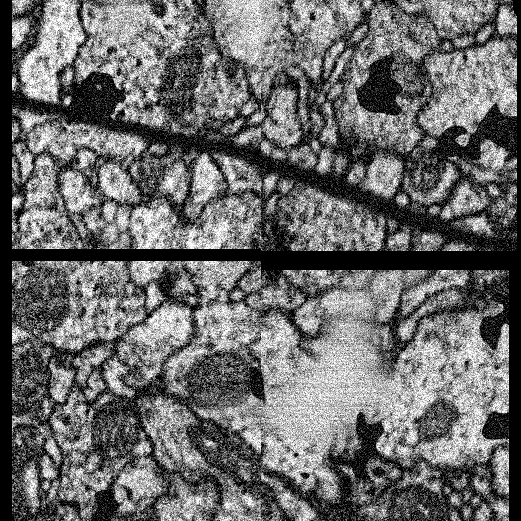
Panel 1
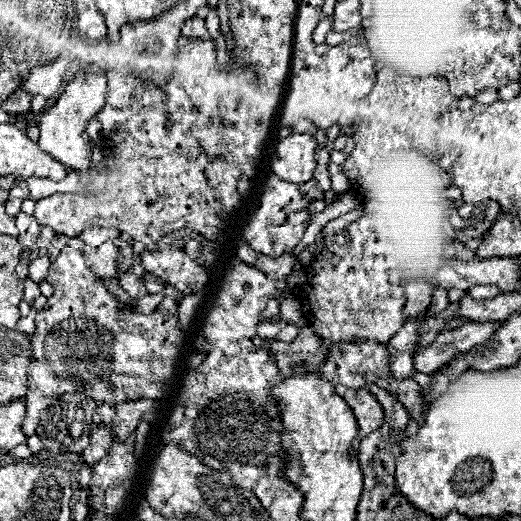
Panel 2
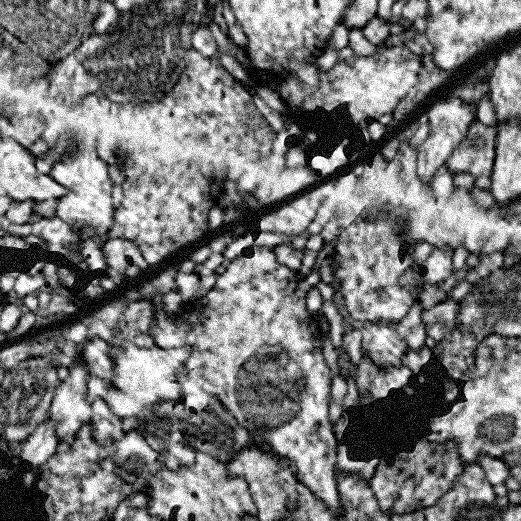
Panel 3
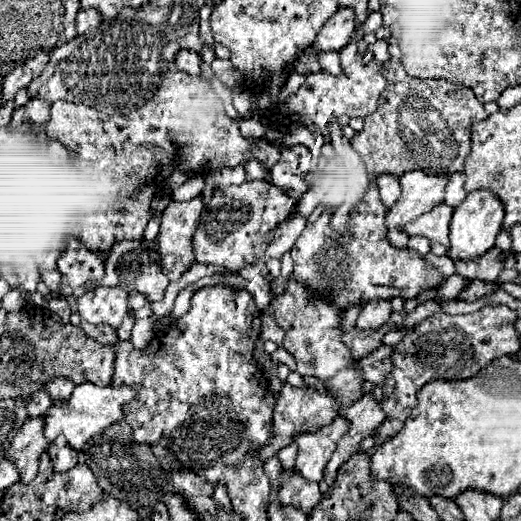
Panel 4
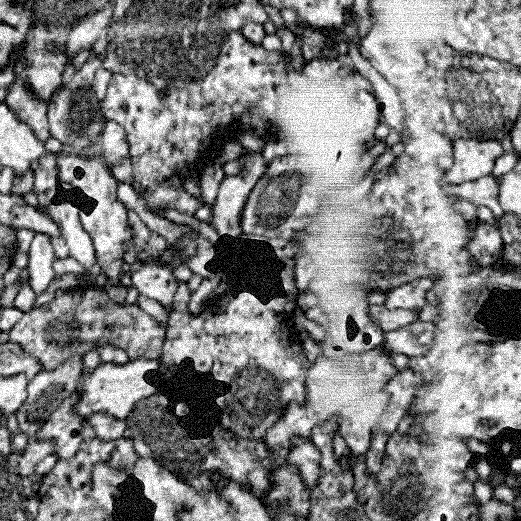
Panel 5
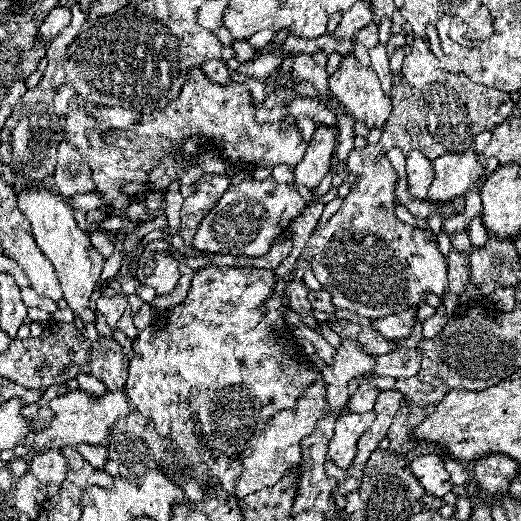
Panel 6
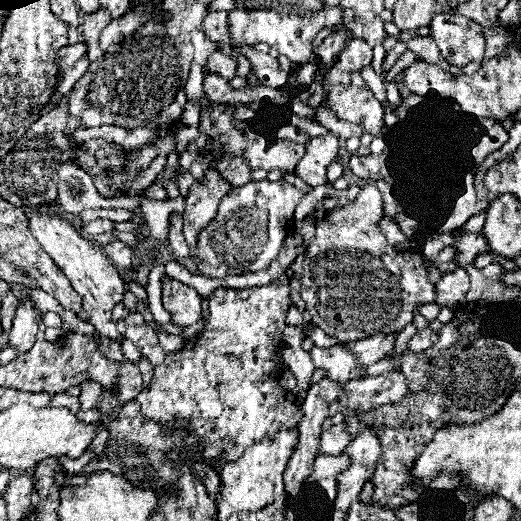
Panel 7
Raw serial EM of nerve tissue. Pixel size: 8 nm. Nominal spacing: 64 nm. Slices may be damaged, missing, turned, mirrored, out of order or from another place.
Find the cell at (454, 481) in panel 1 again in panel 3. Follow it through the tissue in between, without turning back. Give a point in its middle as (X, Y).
(496, 470)

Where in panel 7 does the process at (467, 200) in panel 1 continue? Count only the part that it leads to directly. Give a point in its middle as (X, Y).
(509, 226)

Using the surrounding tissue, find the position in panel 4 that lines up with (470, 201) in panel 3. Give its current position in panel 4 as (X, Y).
(428, 260)

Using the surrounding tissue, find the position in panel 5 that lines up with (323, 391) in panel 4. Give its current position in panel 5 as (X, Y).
(360, 359)

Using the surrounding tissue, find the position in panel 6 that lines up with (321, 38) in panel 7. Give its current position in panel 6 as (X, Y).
(337, 17)

